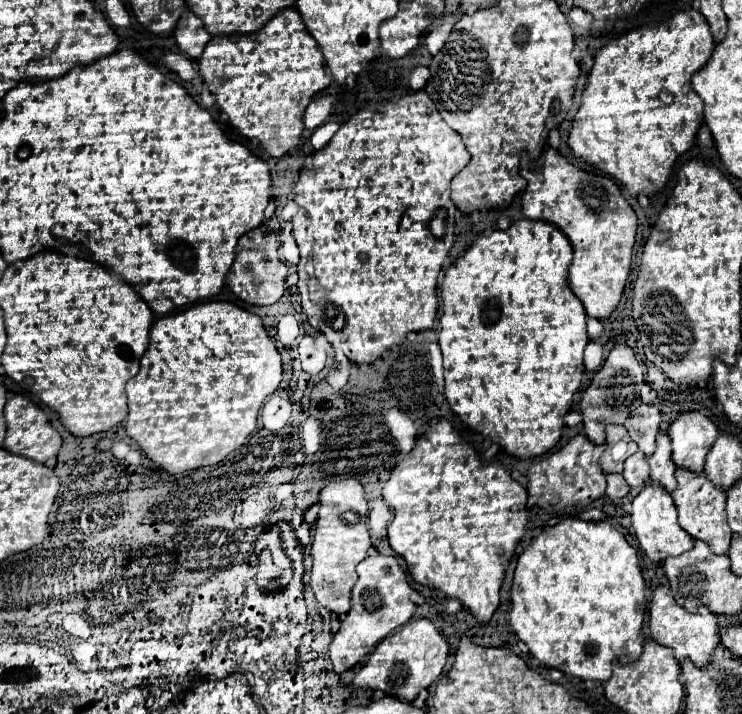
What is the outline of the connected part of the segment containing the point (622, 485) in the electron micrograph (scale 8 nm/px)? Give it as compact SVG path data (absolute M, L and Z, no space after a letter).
M608 473L608 475L606 475L606 481L608 481L606 495L608 495L614 503L620 503L620 501L630 493L630 487L628 487L628 483L624 481L622 473Z

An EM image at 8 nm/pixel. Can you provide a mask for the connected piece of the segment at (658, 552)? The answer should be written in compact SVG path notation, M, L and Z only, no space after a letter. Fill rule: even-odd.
M650 481L638 491L638 495L634 495L630 515L632 515L632 527L634 527L634 533L640 541L640 547L652 561L660 563L666 557L680 555L692 547L692 537L678 525L674 501L672 501L670 493L660 483Z

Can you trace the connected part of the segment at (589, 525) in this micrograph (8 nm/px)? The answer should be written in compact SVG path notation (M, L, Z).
M564 517L556 525L540 529L520 553L510 589L510 625L540 663L572 677L608 681L616 657L624 663L632 663L642 653L644 639L640 629L648 605L644 589L638 553L622 533L608 521Z

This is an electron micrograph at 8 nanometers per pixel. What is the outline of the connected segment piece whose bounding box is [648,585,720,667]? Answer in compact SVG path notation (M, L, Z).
M658 585L654 589L654 597L650 601L650 635L656 643L670 647L676 655L678 661L682 659L690 659L694 665L704 667L710 661L710 653L712 649L720 643L720 627L718 621L714 617L714 613L710 613L706 607L698 607L696 613L688 613L684 607L680 607L674 597L670 595L670 589L666 585Z

